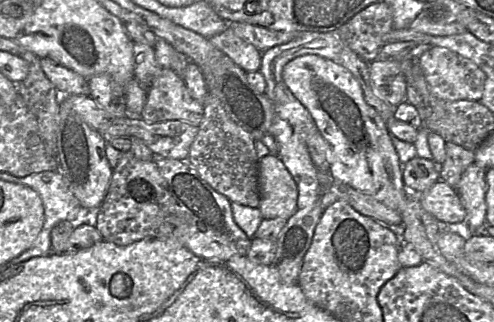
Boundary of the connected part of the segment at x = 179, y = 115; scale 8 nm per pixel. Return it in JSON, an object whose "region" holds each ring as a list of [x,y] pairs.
{"region":[[[162,68],[148,89],[140,118],[147,123],[180,120],[198,127],[204,104],[193,99],[184,78],[171,68]]]}

